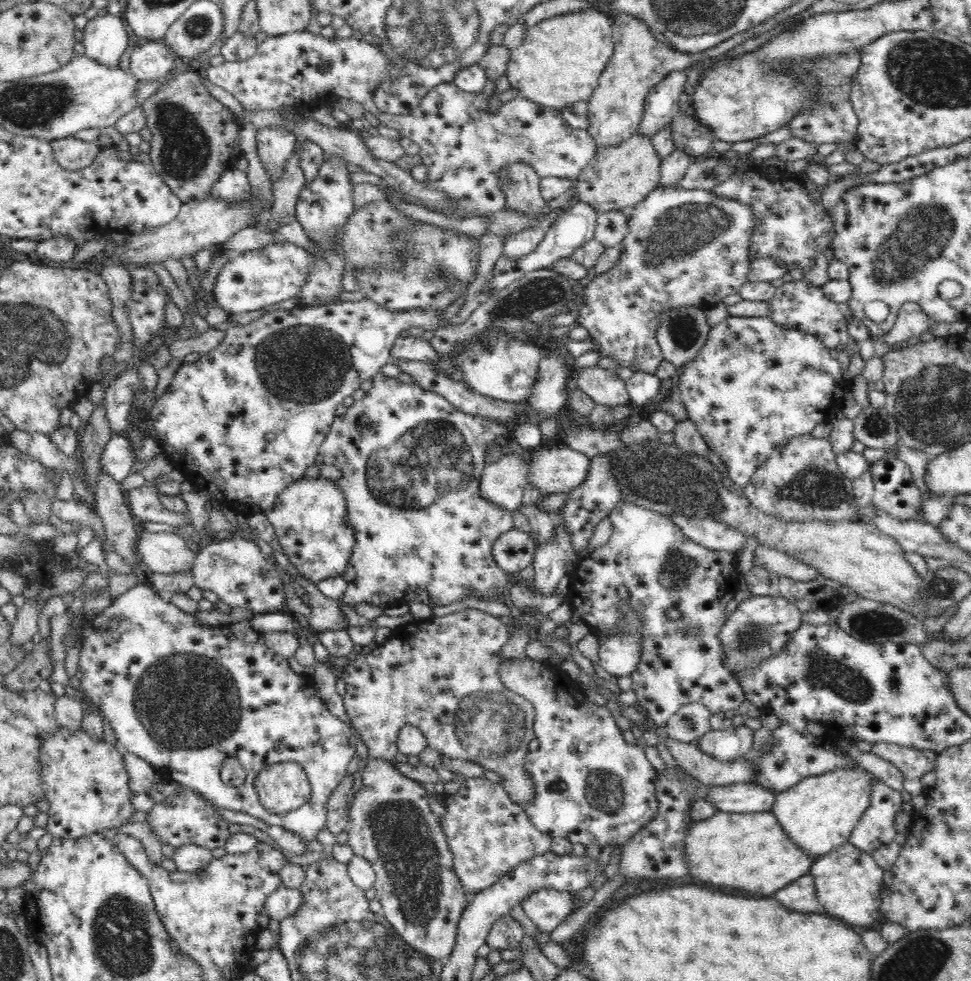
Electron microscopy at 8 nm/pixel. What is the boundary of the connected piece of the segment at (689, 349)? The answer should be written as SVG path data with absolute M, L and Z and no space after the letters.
M668 306L656 314L656 340L664 359L683 366L708 340L710 325L702 306Z

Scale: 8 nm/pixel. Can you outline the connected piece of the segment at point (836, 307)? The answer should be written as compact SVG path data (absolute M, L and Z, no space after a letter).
M787 278L776 294L769 300L769 317L782 326L794 328L819 338L835 356L834 348L844 348L850 355L858 352L858 344L846 329L846 320L852 317L847 303L838 304L826 298L820 287L806 285L802 281Z

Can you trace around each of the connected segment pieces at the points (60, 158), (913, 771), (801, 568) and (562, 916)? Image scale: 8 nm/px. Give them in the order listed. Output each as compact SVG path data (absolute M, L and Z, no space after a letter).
M67 137L55 139L51 142L56 161L66 171L81 170L91 166L96 154L101 152L98 140L84 142L78 138Z
M874 742L871 751L880 758L889 760L903 772L906 792L909 792L911 796L924 794L925 789L920 780L926 772L932 772L934 760L936 760L934 751L913 749L884 742Z
M769 544L758 545L755 562L763 564L765 570L799 582L808 583L822 577L817 568L802 562L801 558L794 558L791 554L786 554Z
M540 888L532 890L524 900L520 900L520 904L540 931L550 933L566 920L573 900L571 893L554 888Z

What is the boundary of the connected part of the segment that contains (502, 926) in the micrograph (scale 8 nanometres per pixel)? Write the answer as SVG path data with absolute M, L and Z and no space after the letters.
M502 914L488 933L486 944L491 949L512 950L518 947L525 937L525 930L522 924L514 919L511 914Z

